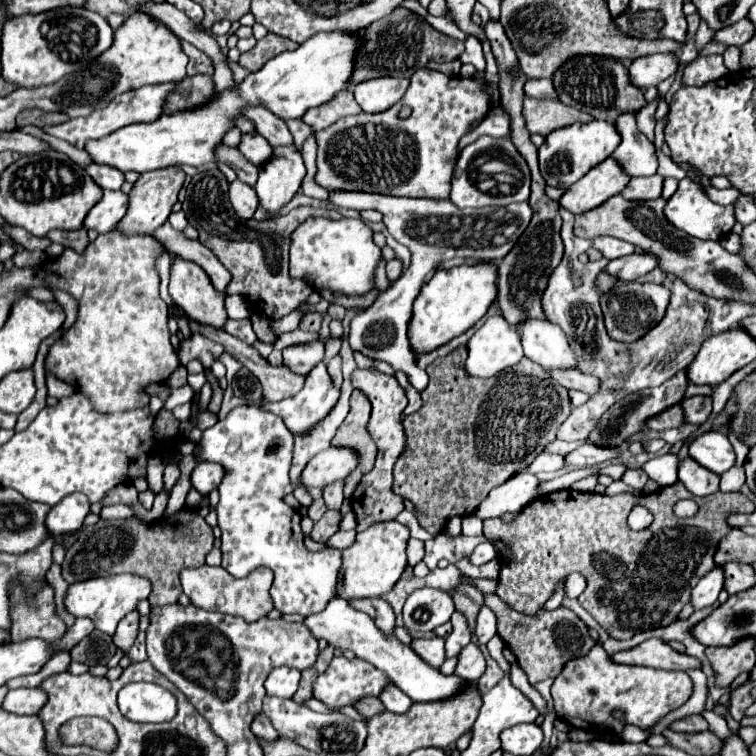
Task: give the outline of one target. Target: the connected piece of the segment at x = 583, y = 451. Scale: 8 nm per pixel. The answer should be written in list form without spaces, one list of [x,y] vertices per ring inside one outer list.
[[[582,444],[580,448],[564,454],[564,460],[568,466],[596,466],[604,460],[610,460],[610,458],[616,458],[618,456],[618,450],[600,450],[598,446],[592,446],[592,444]]]

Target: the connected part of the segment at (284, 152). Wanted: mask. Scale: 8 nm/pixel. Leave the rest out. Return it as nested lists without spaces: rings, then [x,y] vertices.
[[[294,146],[274,148],[272,158],[260,168],[260,178],[254,186],[260,206],[268,216],[278,214],[296,196],[304,176],[302,154]]]

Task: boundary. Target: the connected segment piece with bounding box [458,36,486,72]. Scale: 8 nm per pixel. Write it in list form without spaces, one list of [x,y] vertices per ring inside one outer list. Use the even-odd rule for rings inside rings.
[[[468,36],[466,50],[460,54],[458,60],[462,64],[466,64],[466,62],[474,64],[476,70],[480,70],[480,72],[486,70],[486,60],[484,60],[484,54],[482,54],[482,44],[480,44],[480,40],[476,40],[476,36]]]

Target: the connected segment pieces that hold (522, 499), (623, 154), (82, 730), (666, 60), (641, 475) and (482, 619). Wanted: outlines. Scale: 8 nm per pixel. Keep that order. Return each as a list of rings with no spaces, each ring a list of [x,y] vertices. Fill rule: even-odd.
[[[518,473],[502,486],[494,488],[482,500],[474,516],[478,516],[480,520],[486,520],[486,518],[496,518],[504,512],[520,512],[528,502],[539,497],[539,484],[540,480],[535,475]]]
[[[624,114],[616,120],[616,130],[622,138],[612,158],[630,176],[652,176],[658,170],[654,144],[636,128],[636,114]]]
[[[74,718],[68,720],[60,730],[60,740],[66,746],[84,744],[102,752],[112,752],[118,744],[116,730],[102,718]]]
[[[652,54],[652,56],[636,58],[628,68],[630,84],[636,88],[658,86],[676,70],[678,70],[678,60],[672,54]]]
[[[626,470],[624,476],[622,476],[622,482],[626,482],[632,488],[638,488],[638,490],[642,490],[648,480],[650,478],[648,478],[648,474],[644,470]]]
[[[484,605],[478,612],[475,627],[476,636],[481,644],[486,645],[497,633],[496,623],[494,612]]]

